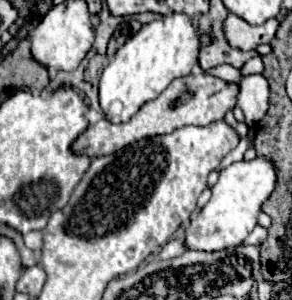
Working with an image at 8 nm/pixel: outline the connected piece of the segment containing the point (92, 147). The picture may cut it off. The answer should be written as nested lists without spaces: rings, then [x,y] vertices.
[[[208,73],[200,75],[186,75],[174,79],[174,83],[154,101],[144,103],[138,113],[126,121],[126,123],[110,123],[108,119],[98,121],[96,125],[90,125],[72,145],[76,153],[96,157],[96,155],[112,155],[118,149],[132,145],[144,137],[154,135],[166,135],[174,129],[186,127],[186,125],[208,125],[216,119],[224,119],[224,113],[228,109],[234,109],[238,95],[238,85],[230,85],[218,77],[212,77]]]

